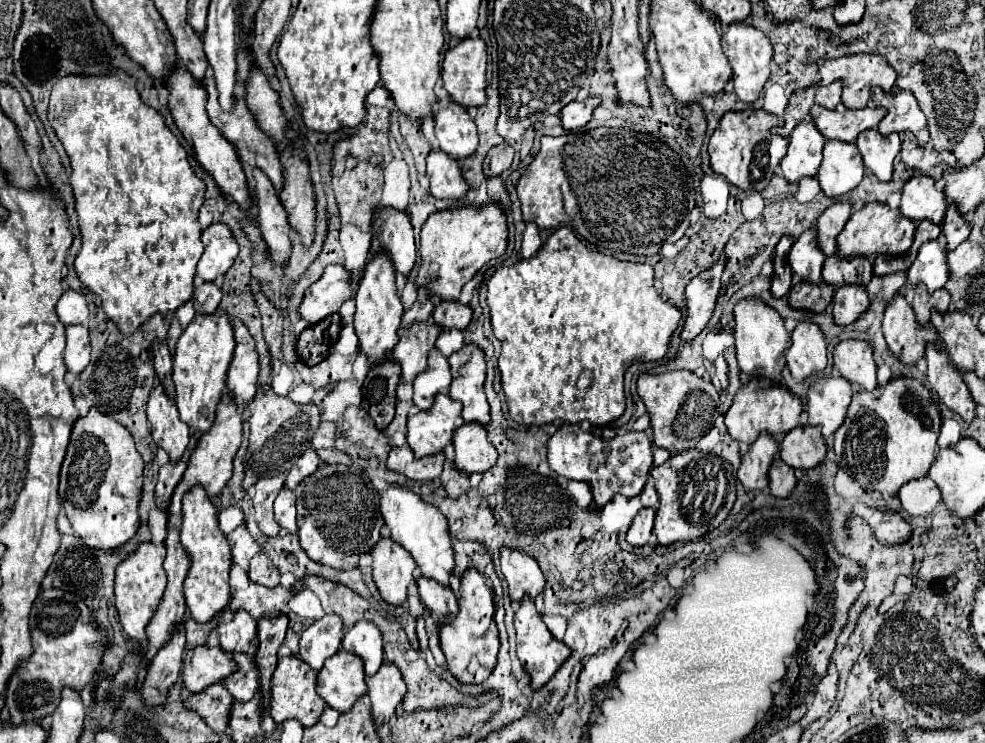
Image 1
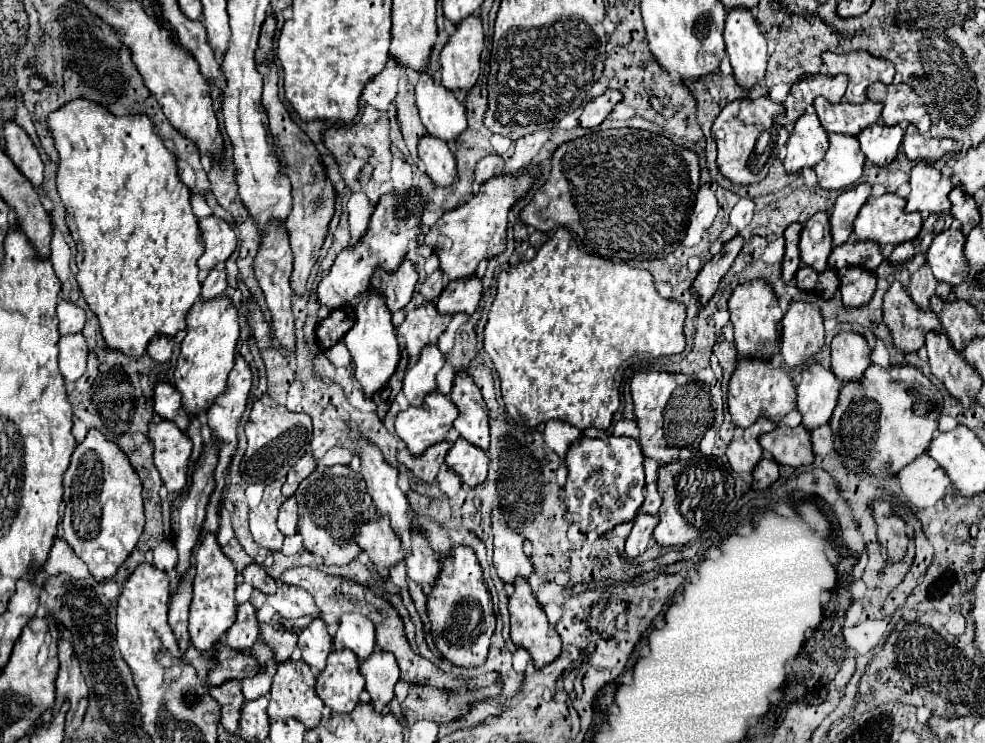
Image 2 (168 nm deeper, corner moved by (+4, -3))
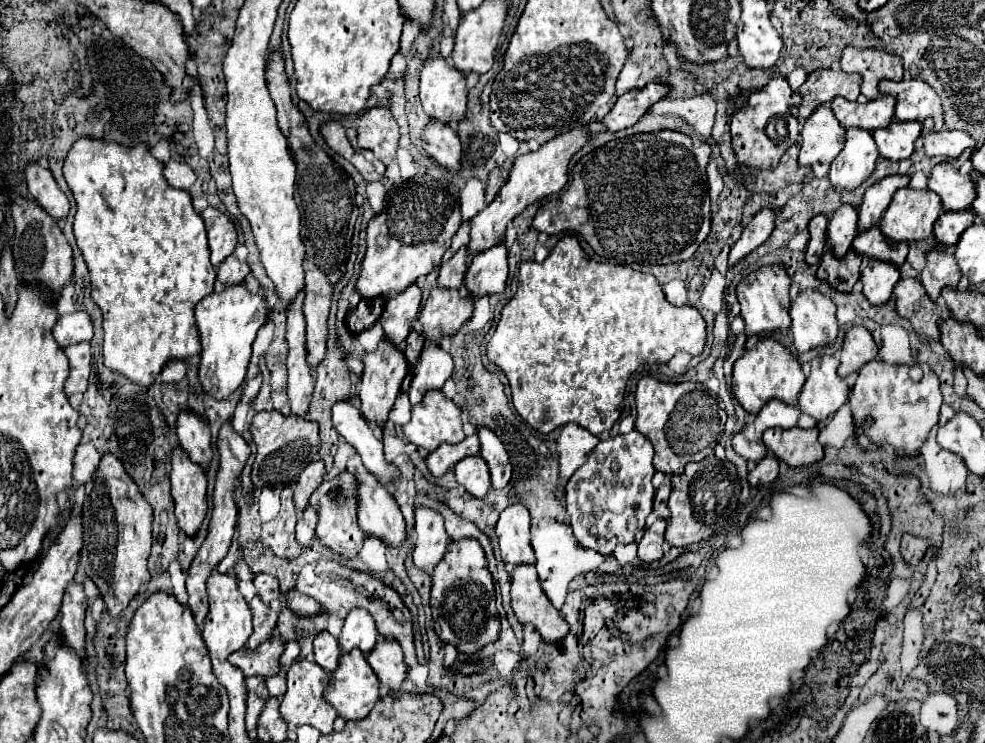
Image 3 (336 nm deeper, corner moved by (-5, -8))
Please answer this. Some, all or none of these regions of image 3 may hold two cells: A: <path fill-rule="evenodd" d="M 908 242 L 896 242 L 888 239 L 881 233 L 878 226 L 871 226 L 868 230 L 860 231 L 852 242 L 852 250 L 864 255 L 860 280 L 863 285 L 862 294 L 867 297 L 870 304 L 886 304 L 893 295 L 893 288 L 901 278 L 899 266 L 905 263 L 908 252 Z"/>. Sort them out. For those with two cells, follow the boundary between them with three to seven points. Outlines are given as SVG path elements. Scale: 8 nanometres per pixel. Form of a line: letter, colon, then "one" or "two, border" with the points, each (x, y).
A: two, border (865, 258), (875, 257), (891, 261), (898, 266)

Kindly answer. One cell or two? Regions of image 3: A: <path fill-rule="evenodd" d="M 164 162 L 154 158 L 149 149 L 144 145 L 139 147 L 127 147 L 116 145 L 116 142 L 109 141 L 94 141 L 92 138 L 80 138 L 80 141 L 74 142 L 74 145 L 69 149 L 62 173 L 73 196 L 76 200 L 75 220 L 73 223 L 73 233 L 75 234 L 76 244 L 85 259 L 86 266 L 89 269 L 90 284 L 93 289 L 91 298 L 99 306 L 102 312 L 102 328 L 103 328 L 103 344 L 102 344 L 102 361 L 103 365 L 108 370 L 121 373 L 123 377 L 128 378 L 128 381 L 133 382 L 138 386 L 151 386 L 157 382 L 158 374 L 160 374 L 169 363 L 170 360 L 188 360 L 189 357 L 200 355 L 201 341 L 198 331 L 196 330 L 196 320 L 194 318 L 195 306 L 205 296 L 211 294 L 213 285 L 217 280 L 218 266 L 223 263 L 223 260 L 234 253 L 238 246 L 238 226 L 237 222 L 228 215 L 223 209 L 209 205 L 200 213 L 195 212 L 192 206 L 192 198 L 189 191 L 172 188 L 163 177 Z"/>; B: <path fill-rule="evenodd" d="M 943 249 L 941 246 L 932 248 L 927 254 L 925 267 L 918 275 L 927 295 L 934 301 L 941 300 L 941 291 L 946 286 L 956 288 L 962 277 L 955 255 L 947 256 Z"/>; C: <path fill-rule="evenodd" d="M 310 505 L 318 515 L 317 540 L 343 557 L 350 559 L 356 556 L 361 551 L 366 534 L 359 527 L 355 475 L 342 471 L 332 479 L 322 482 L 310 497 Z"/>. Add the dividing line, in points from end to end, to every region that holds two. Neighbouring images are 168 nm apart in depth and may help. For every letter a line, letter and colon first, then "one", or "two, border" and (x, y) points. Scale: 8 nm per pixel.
A: two, border (200, 213), (207, 238), (209, 260), (216, 268)
B: one
C: one

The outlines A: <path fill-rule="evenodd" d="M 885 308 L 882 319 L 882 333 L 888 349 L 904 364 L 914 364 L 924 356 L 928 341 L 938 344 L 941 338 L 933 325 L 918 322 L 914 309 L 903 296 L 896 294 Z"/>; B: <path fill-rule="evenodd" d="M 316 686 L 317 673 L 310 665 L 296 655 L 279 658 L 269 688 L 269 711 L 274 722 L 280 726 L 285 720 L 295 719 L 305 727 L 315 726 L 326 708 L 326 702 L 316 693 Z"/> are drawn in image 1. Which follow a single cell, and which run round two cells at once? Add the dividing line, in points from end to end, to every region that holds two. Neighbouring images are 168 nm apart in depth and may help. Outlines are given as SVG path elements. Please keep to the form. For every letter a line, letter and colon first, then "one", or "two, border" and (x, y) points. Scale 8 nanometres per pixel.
A: one
B: one

